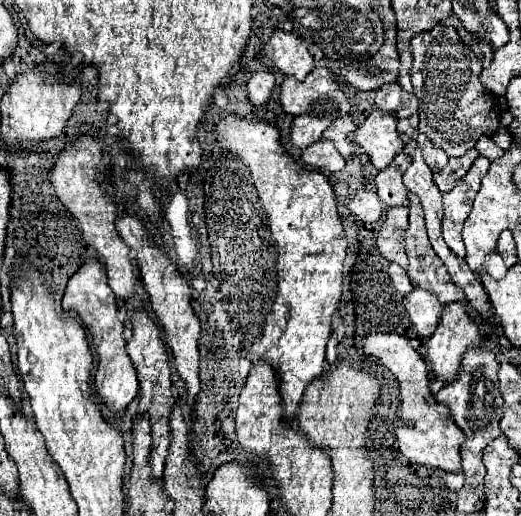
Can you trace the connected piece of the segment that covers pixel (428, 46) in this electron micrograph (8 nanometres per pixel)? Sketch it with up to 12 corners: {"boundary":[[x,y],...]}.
{"boundary":[[452,26],[412,38],[420,132],[462,156],[500,126]]}

